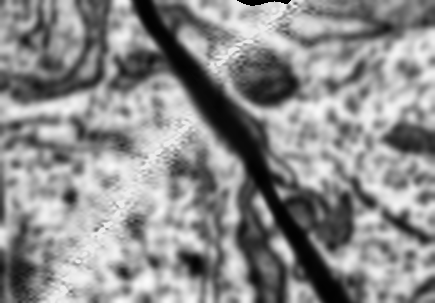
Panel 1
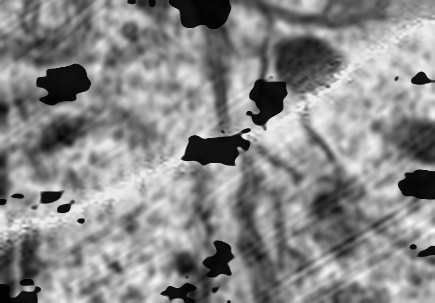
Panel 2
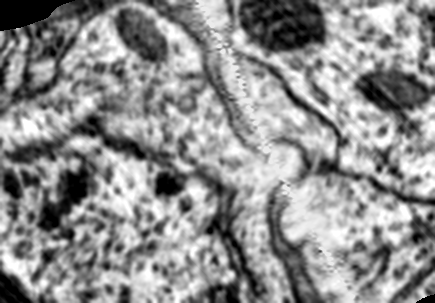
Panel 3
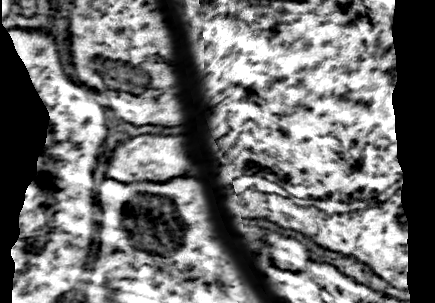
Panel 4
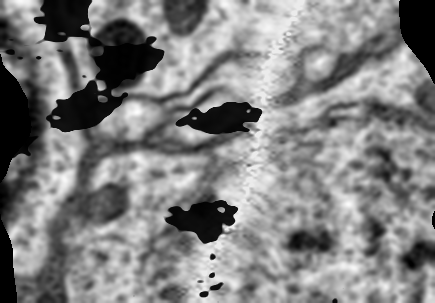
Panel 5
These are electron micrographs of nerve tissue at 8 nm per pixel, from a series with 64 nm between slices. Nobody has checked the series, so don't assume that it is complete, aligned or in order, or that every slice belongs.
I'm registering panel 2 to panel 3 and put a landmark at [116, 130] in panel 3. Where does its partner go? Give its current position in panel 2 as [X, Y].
[129, 97]

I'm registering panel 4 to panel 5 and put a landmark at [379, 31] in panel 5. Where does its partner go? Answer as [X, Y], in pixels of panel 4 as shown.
[353, 291]

